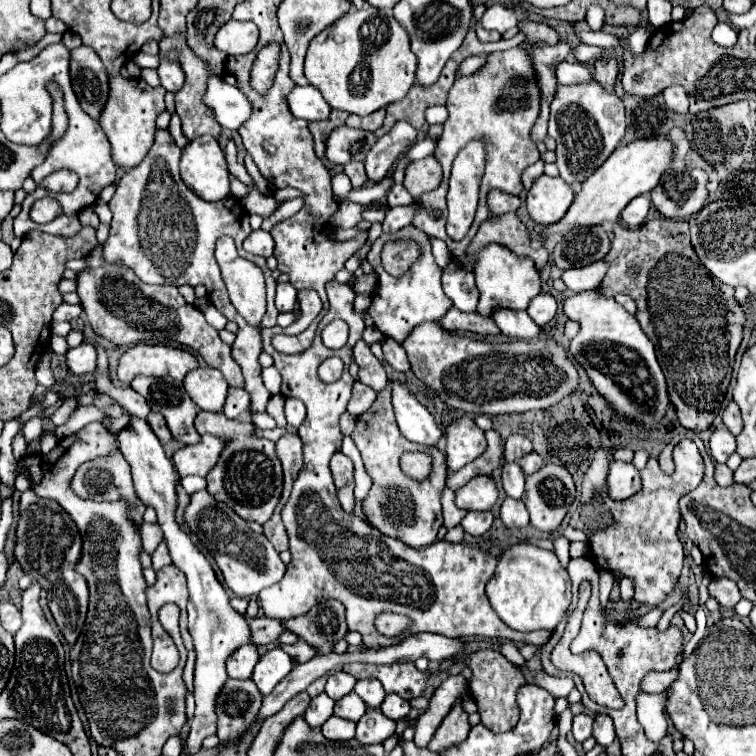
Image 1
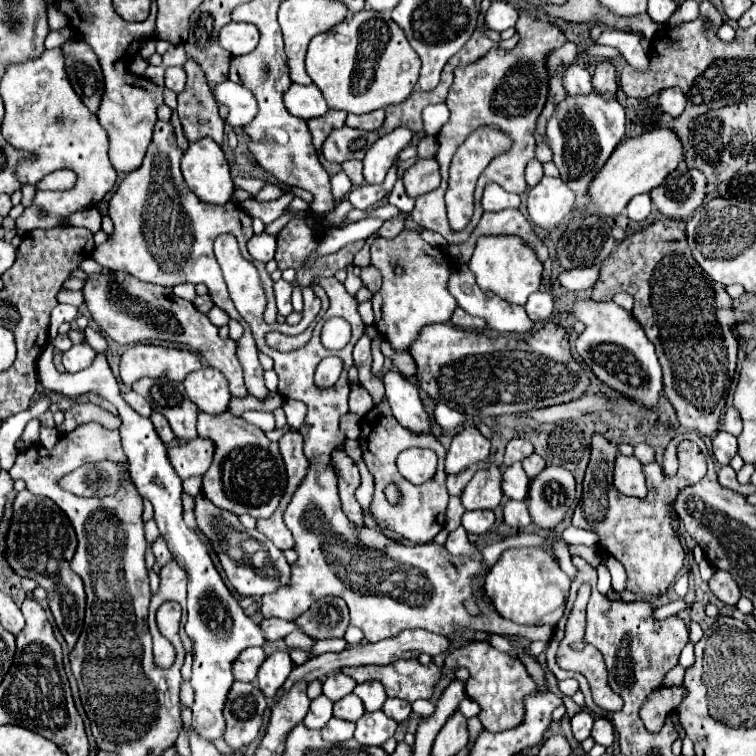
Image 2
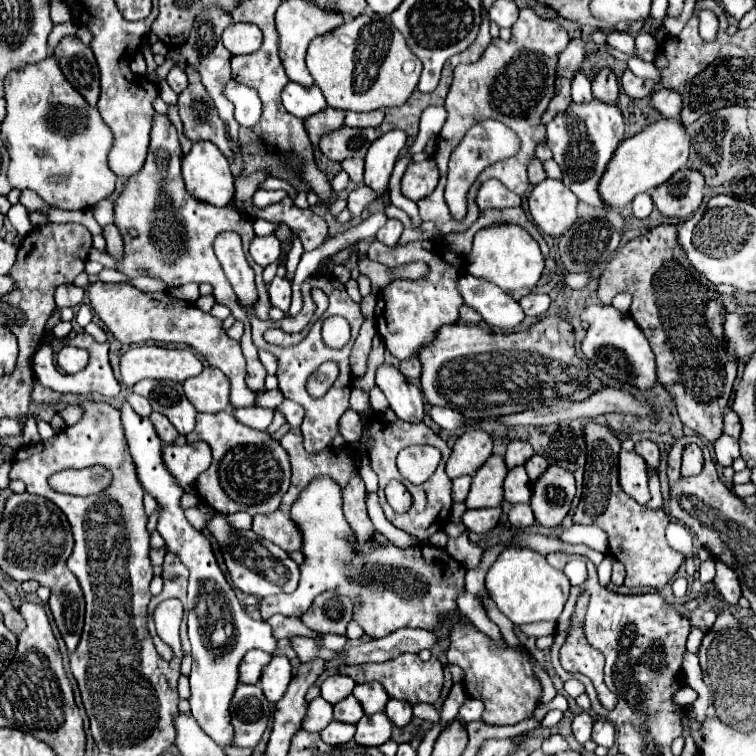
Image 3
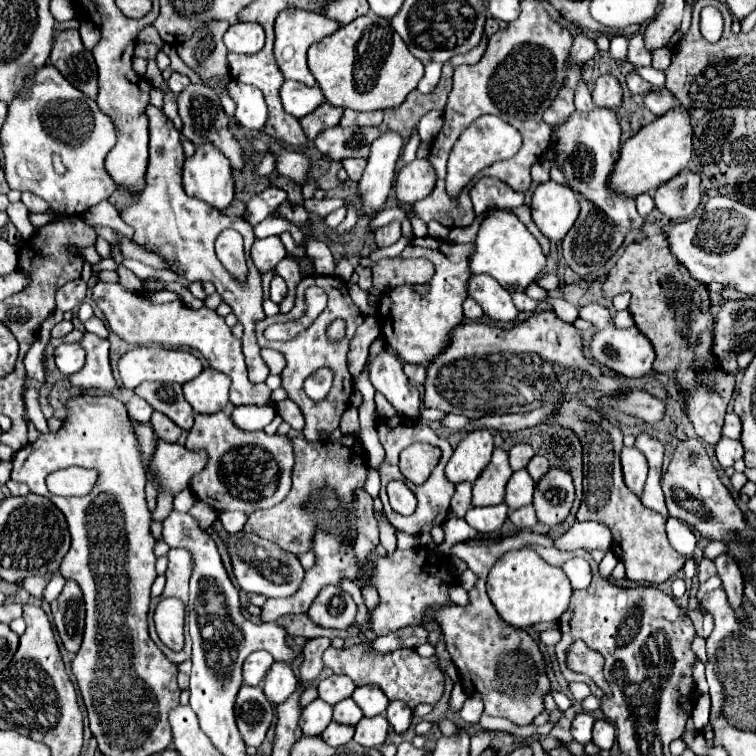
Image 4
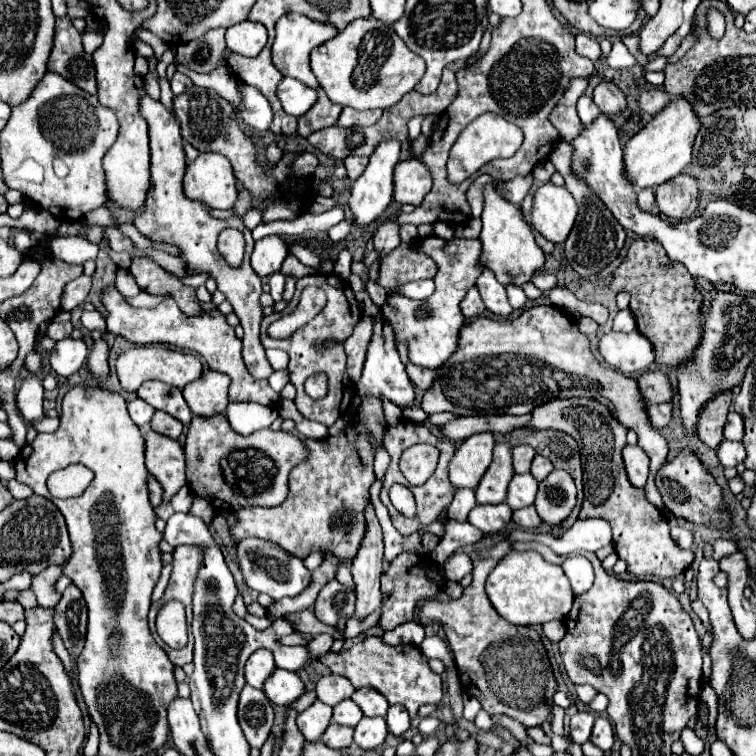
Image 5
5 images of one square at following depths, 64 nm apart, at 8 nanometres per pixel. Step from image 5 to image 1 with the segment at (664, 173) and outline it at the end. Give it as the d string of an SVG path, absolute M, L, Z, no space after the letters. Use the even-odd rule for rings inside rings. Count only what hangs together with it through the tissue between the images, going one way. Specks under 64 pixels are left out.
M668 136L634 140L634 142L628 142L620 148L616 148L616 152L612 152L612 156L590 176L590 180L586 180L582 184L582 190L574 198L568 214L554 226L548 226L544 230L544 234L552 236L556 232L566 232L576 224L580 224L580 226L594 226L594 224L604 224L604 222L616 224L620 212L626 208L626 204L632 198L640 196L644 192L650 192L658 186L660 176L672 164L672 150L674 150L674 144L670 142Z

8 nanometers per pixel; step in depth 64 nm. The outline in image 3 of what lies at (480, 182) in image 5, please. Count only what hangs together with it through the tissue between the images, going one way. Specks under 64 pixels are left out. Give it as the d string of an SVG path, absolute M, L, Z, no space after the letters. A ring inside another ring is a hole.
M486 180L476 194L476 204L480 210L486 210L486 208L502 210L508 206L520 206L522 198L510 192L500 180Z

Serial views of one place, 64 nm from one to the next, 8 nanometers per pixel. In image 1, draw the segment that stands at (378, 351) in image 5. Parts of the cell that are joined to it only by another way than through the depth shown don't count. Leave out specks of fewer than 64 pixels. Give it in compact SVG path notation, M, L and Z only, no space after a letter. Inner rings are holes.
M400 380L392 382L392 404L394 404L396 422L408 440L428 446L438 444L442 432L436 420Z

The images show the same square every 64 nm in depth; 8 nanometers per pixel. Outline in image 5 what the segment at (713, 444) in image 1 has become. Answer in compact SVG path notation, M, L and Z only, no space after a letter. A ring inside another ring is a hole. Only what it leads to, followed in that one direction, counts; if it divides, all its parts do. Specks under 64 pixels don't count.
M724 440L716 452L718 452L718 458L720 458L722 466L738 466L746 458L746 450L744 450L742 442Z

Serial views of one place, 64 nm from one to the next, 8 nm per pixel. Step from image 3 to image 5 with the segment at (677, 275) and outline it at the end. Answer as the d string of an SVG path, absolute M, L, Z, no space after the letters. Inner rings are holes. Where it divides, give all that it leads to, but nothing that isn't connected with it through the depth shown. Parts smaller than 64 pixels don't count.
M636 240L628 248L626 258L614 272L612 288L616 292L630 292L630 310L636 318L638 330L646 336L656 352L656 364L676 364L680 366L688 352L700 340L700 302L702 296L694 286L690 272L676 262L670 262L666 252L656 244L656 240ZM724 392L724 396L716 396L708 408L704 408L704 416L700 416L700 432L698 438L712 450L718 448L718 444L724 440L722 430L726 424L726 416L730 412L730 396L732 392Z

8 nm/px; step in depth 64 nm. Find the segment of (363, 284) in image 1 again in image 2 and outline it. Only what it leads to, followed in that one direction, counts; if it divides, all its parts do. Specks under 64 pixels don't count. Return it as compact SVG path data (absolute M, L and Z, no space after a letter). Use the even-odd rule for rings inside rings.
M364 266L362 268L362 274L360 274L360 278L362 278L362 282L368 286L368 290L374 294L374 292L378 292L380 290L380 286L382 286L382 274L380 274L380 270L376 268L376 266Z

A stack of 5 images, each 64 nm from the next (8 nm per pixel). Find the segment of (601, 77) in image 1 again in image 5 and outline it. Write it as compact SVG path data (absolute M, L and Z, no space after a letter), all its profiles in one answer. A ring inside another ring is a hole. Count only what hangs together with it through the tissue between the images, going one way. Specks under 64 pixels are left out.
M602 80L594 88L594 104L606 114L606 116L620 116L626 110L626 96L622 90L608 80Z

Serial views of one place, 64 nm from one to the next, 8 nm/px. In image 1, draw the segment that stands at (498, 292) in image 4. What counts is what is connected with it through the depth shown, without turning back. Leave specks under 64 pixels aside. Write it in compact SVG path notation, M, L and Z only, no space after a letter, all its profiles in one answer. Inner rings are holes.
M450 262L444 268L442 286L448 298L452 298L454 306L462 312L478 312L478 288L474 284L474 274L470 270L464 270L460 264ZM496 308L496 312L492 312L490 318L510 340L534 340L540 334L540 326L532 322L524 310L514 312L510 308Z

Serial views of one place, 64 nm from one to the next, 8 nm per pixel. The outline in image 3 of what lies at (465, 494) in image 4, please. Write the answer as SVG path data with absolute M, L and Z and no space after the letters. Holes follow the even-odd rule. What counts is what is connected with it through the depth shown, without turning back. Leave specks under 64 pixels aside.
M456 478L454 482L452 482L452 500L454 502L462 502L464 504L464 500L466 500L466 496L468 496L468 492L470 492L470 480L472 478Z

